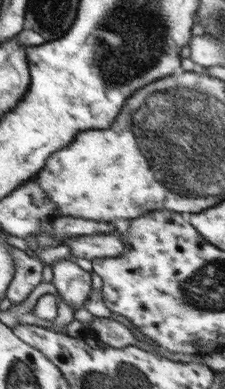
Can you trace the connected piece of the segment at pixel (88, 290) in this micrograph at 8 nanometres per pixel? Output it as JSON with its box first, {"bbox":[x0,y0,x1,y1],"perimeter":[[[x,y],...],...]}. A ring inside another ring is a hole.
{"bbox":[52,256,93,310],"perimeter":[[[76,256],[74,259],[60,259],[52,265],[55,268],[54,284],[61,299],[66,299],[76,310],[87,308],[93,293],[92,273],[76,263]]]}

